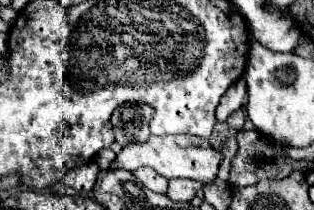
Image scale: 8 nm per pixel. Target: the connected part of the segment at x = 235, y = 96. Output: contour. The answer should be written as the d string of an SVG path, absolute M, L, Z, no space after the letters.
M243 80L235 82L235 86L229 86L229 90L223 94L223 98L217 106L217 122L225 122L229 114L239 110L245 104L245 98L247 98L247 90L245 90Z

